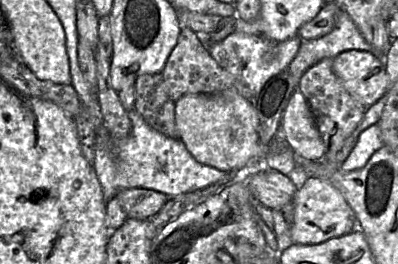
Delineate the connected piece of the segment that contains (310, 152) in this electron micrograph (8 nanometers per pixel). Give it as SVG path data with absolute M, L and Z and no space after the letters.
M298 89L283 114L280 135L287 147L309 159L325 157L325 146L305 96Z

